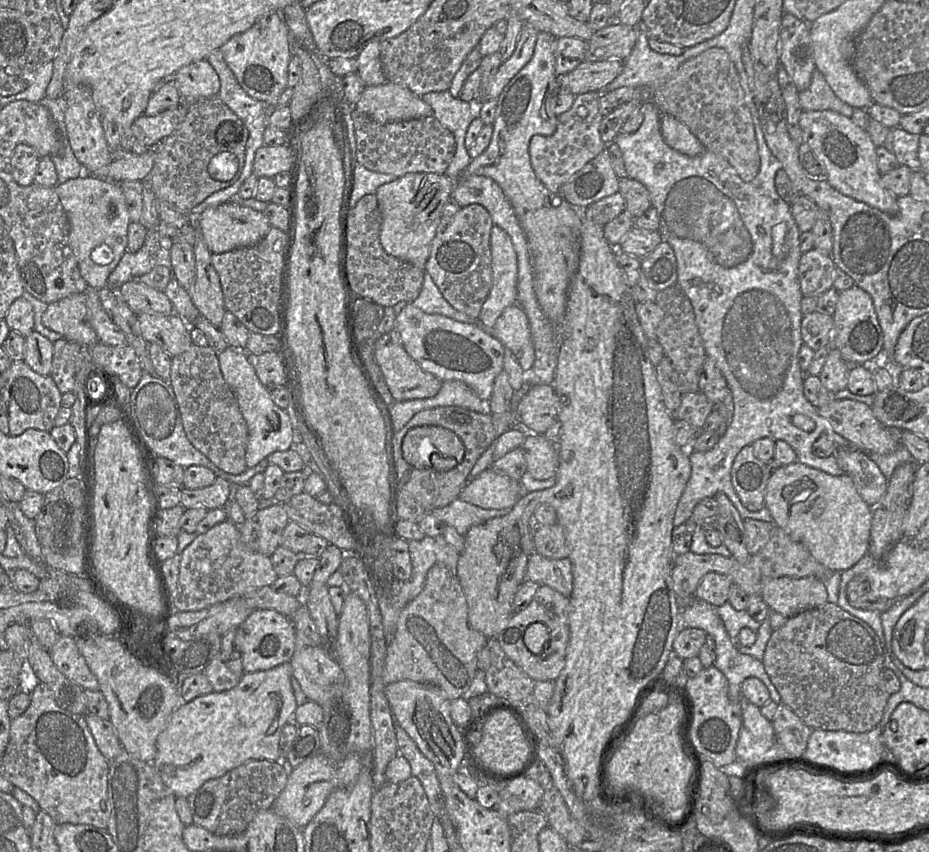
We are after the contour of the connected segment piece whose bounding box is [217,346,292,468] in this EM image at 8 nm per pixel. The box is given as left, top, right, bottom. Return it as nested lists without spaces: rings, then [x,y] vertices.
[[[228,346],[217,355],[217,358],[223,379],[235,396],[247,425],[246,467],[255,466],[273,452],[290,449],[292,419],[286,410],[279,408],[273,402],[270,391],[260,382],[253,366],[248,362],[245,349],[235,349]]]

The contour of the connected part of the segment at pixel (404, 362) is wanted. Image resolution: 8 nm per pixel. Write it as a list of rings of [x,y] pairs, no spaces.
[[[395,328],[376,341],[374,355],[395,401],[431,398],[439,392],[443,382],[435,375],[422,369],[407,353],[400,333]]]

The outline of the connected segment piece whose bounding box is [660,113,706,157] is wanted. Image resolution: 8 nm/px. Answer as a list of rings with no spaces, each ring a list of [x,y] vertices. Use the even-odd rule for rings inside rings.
[[[662,113],[660,131],[664,141],[682,154],[693,157],[702,154],[706,150],[690,129],[672,115]]]

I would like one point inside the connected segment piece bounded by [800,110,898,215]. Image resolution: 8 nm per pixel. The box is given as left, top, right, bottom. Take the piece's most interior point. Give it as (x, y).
(848, 155)

